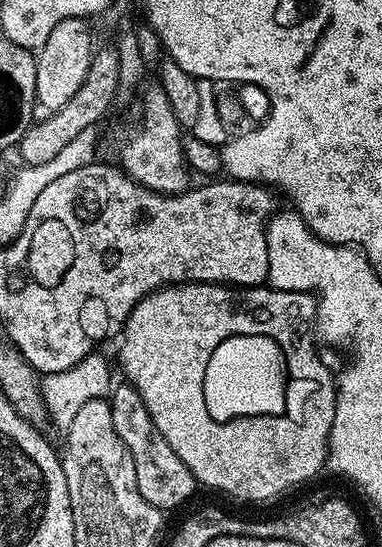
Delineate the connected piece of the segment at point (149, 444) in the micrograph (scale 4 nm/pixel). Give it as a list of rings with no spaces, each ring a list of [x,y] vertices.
[[[120,382],[114,385],[109,396],[109,403],[113,410],[113,430],[117,430],[117,438],[125,442],[129,454],[133,454],[133,470],[137,470],[137,490],[141,490],[141,498],[155,508],[168,510],[183,504],[197,489],[195,475],[173,454],[173,446],[165,442],[161,430],[153,426],[153,418],[149,418],[149,410],[137,394],[133,385]]]

